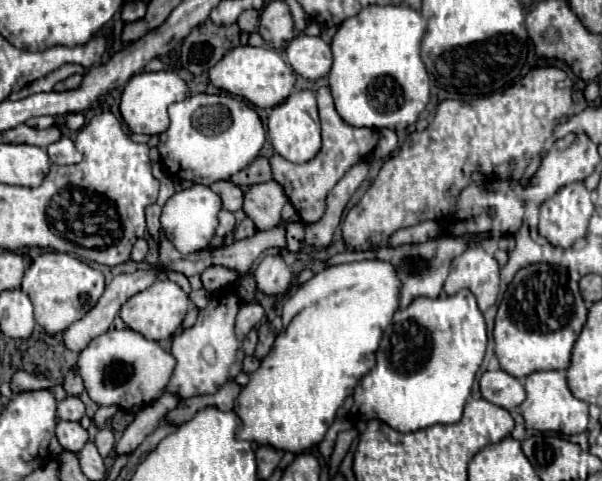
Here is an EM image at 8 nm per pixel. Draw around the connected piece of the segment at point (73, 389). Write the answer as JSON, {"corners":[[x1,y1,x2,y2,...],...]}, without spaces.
{"corners":[[70,370,68,374,66,374,66,378,64,378,64,390,66,390,66,394,68,396,80,396,82,392,84,392,84,384,82,384,82,378,80,378,80,374,76,372,76,370]]}

